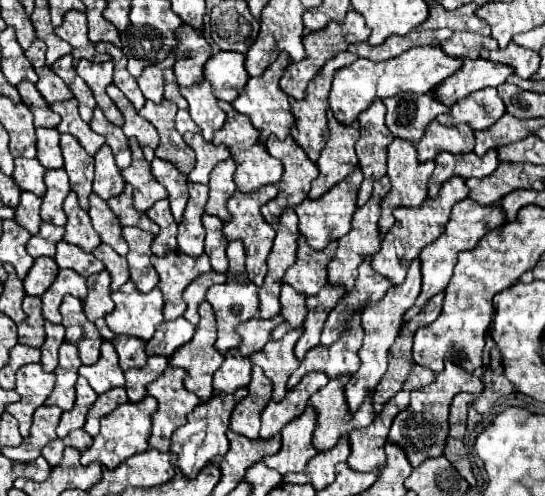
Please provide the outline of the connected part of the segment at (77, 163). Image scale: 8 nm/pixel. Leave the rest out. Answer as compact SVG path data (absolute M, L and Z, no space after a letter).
M70 134L60 136L60 148L64 154L64 170L70 176L70 186L78 194L80 206L88 210L88 196L94 180L94 158L88 156Z

